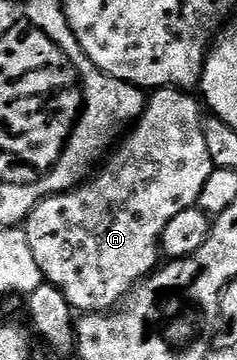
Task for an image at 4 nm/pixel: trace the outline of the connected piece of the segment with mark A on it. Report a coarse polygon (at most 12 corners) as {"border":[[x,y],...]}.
{"border":[[154,89],[90,179],[27,216],[44,281],[118,309],[213,171],[205,108]]}

